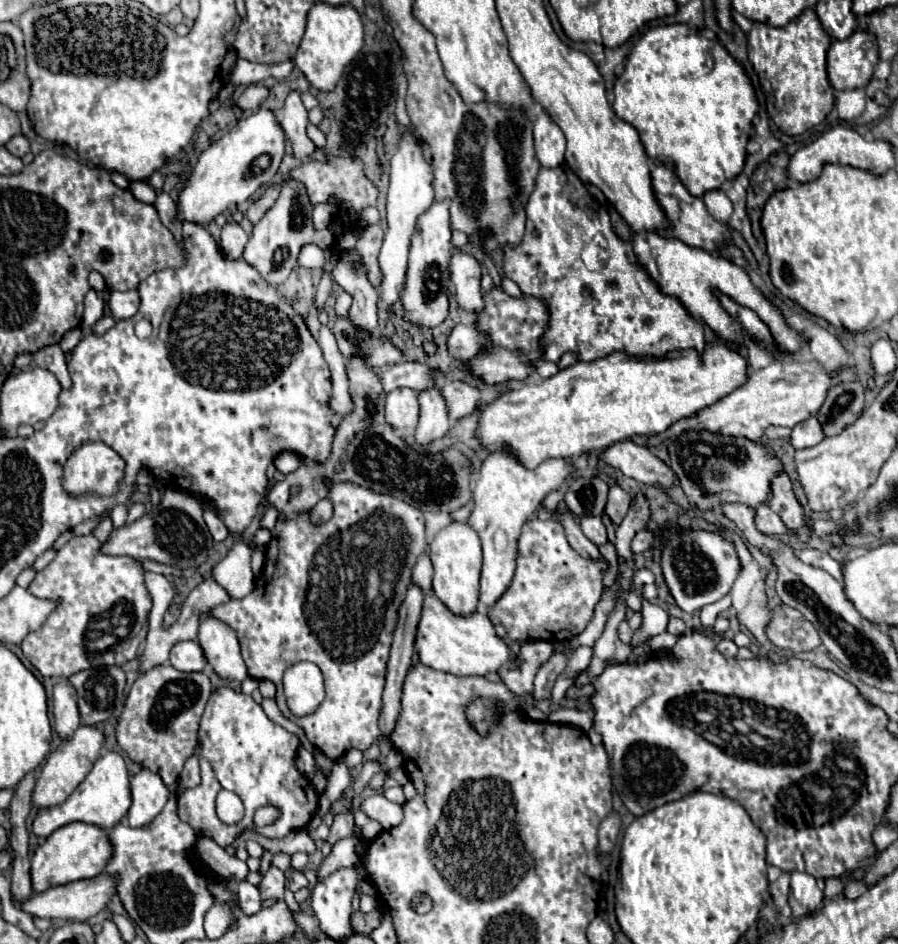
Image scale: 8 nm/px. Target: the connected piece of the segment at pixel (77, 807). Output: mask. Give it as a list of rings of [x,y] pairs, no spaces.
[[[107,752],[103,754],[95,764],[93,770],[87,774],[87,778],[79,784],[81,790],[75,790],[63,804],[51,806],[51,808],[41,808],[37,812],[37,818],[33,820],[33,832],[37,836],[49,836],[57,828],[71,824],[71,822],[87,822],[101,826],[105,830],[111,830],[129,810],[131,806],[131,792],[129,792],[129,772],[125,766],[125,760],[117,752]]]

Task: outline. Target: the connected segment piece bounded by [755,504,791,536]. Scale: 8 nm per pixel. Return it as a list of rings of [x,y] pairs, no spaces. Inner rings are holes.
[[[761,504],[761,508],[757,508],[755,524],[763,534],[777,534],[777,536],[791,534],[791,530],[785,526],[785,522],[767,504]]]

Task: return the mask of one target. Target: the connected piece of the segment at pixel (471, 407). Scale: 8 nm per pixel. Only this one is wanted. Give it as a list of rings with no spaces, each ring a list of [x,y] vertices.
[[[461,380],[441,384],[441,396],[445,396],[445,404],[447,404],[451,422],[461,420],[477,410],[479,390],[461,382]]]

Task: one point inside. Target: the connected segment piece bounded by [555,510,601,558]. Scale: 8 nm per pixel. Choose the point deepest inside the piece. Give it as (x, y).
(578, 540)

